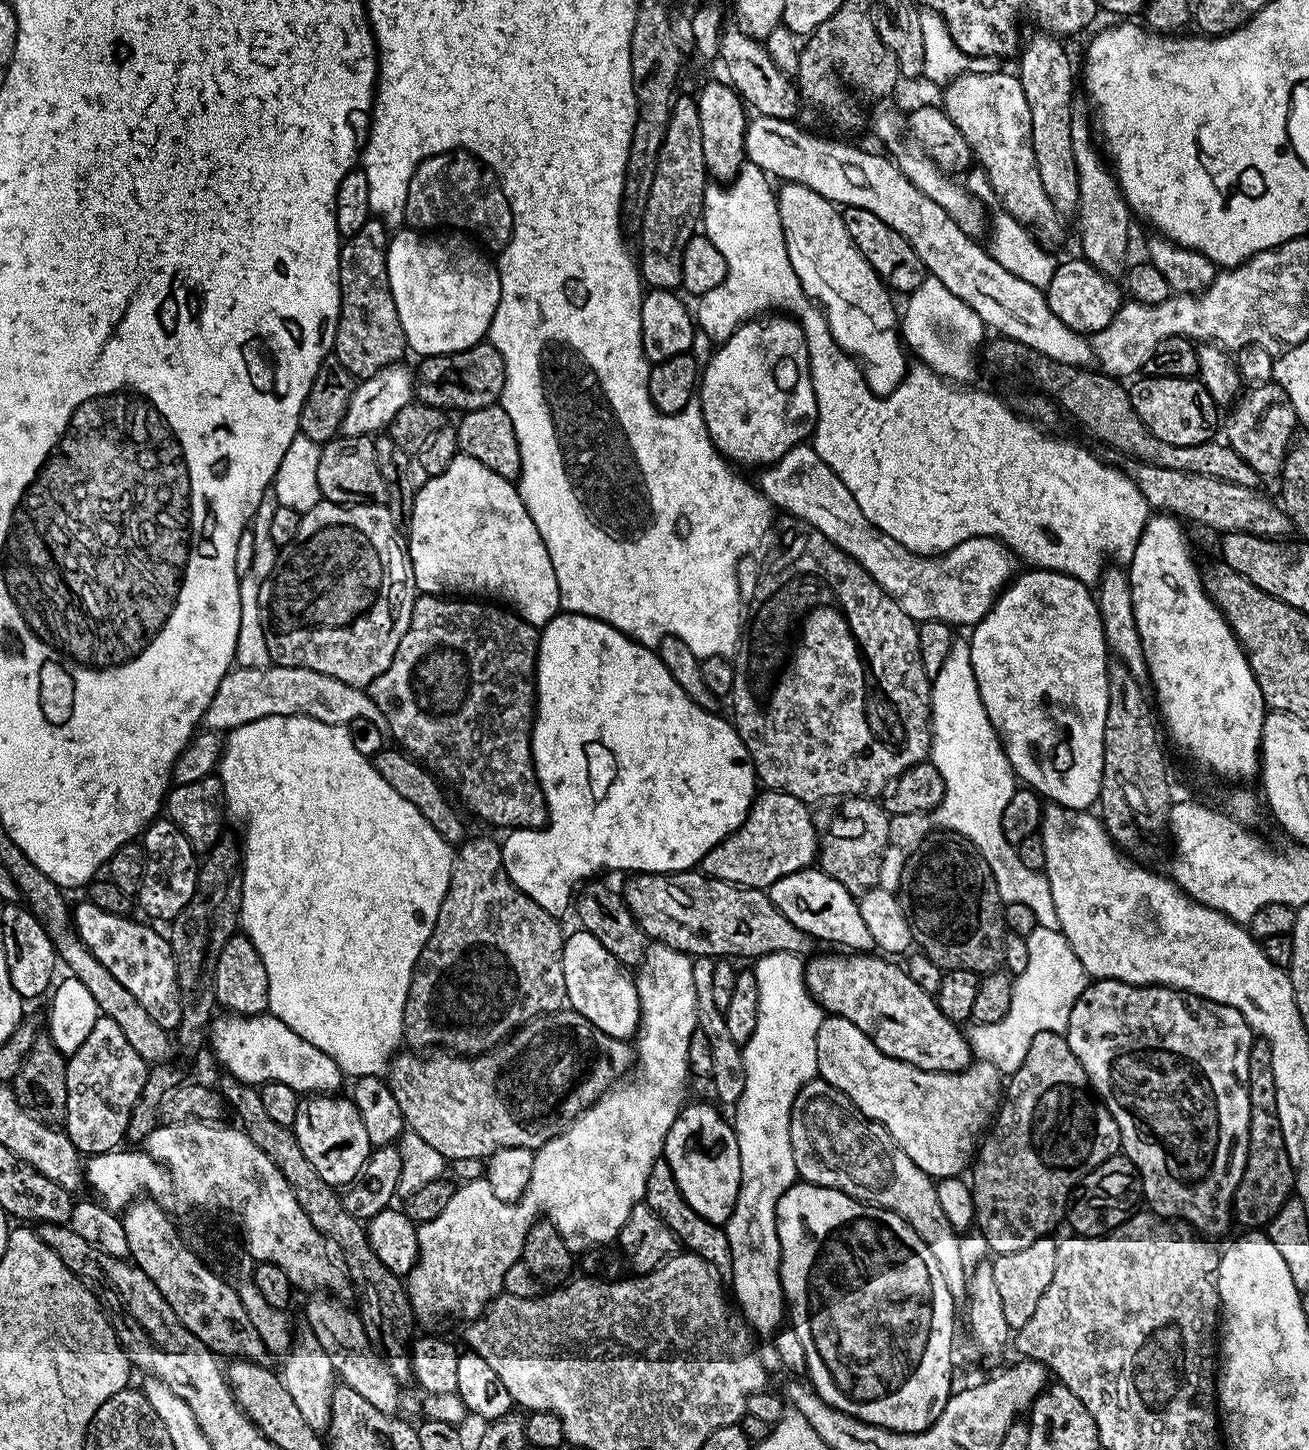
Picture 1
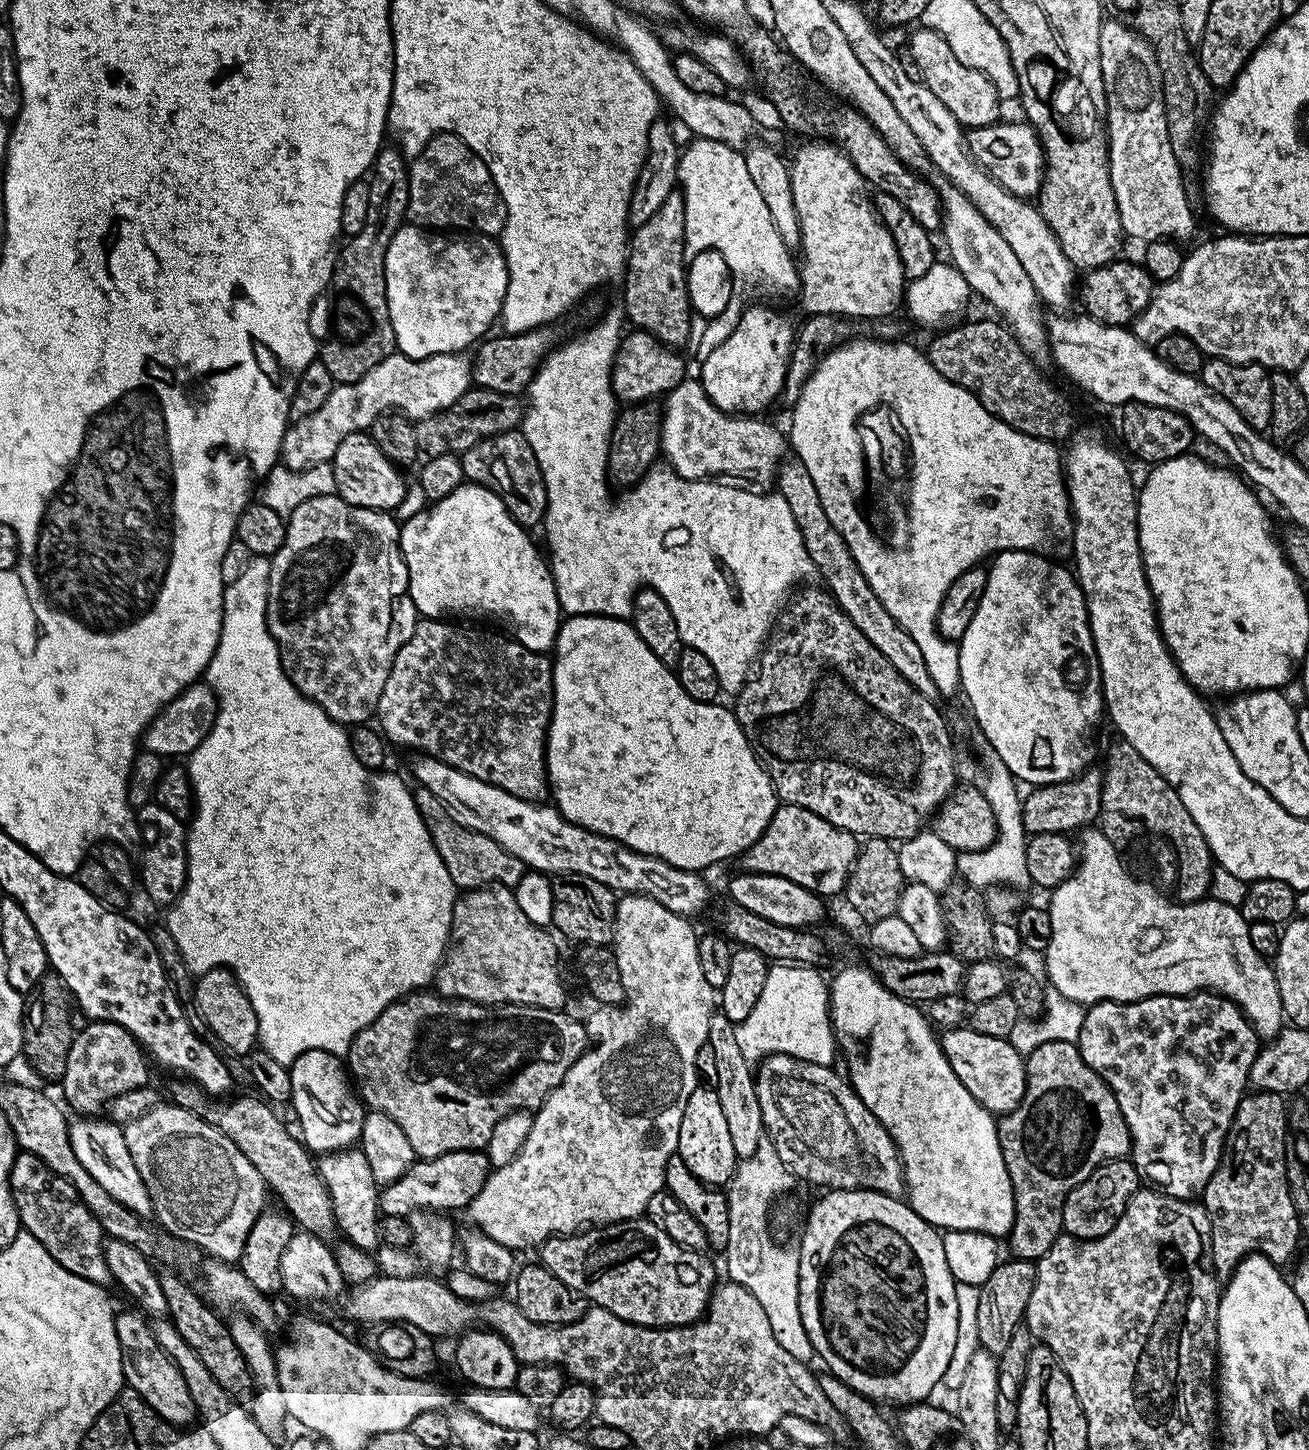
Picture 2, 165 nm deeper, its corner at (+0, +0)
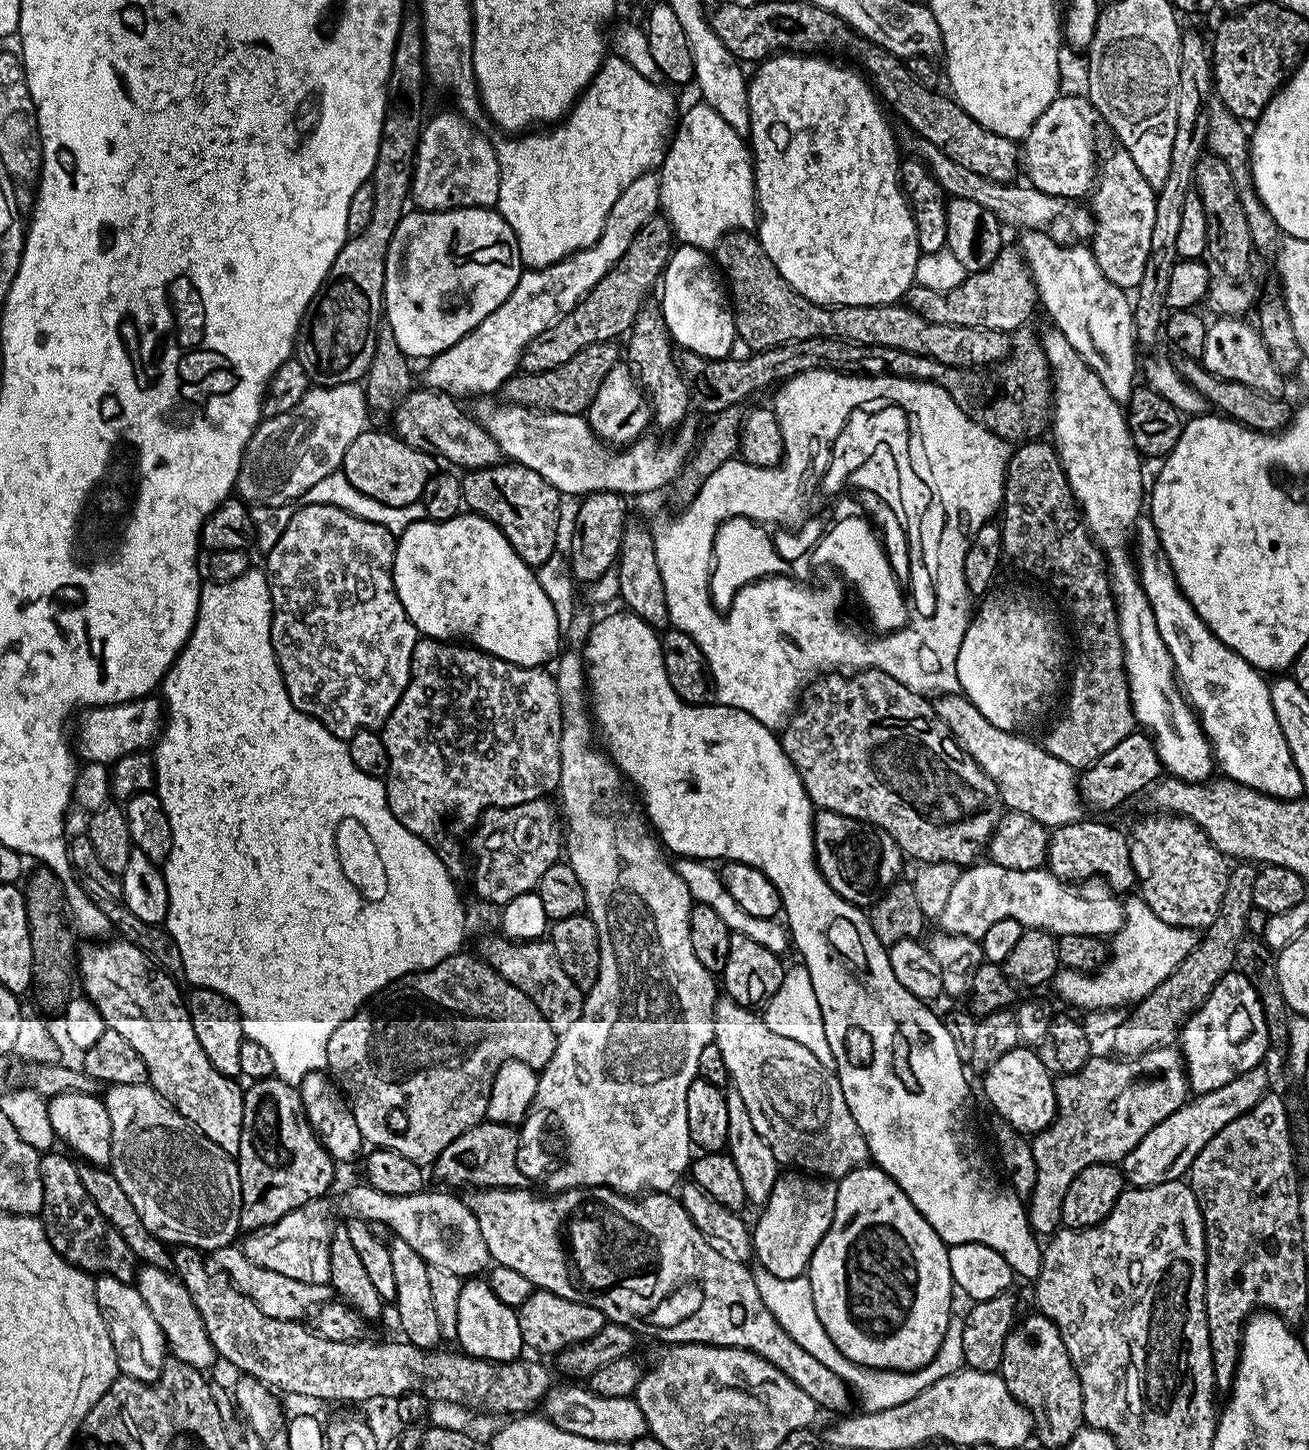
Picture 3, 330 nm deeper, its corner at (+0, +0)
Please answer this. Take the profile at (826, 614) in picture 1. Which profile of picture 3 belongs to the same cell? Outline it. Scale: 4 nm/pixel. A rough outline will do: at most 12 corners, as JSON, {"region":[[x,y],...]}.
{"region":[[821,674],[778,739],[819,811],[971,866],[1006,809],[890,674]]}

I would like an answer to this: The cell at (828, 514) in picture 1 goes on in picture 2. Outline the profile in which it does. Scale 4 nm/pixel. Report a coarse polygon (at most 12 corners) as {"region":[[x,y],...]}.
{"region":[[699,379],[662,404],[660,447],[687,480],[773,483],[786,436],[723,412]]}

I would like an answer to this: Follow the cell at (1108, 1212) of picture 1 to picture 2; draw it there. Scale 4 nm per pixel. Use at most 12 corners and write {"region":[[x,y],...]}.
{"region":[[1131,1159],[1098,1166],[1060,1208],[1063,1231],[1097,1240],[1142,1177]]}

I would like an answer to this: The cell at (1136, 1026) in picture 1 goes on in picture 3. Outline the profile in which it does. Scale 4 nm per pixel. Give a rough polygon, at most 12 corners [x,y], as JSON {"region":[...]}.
{"region":[[1235,970],[1184,1023],[1188,1087],[1218,1090],[1270,1052],[1258,990]]}

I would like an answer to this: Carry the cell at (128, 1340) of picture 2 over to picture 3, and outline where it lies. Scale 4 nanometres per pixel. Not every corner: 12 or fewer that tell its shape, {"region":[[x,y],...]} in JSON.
{"region":[[97,1275],[117,1369],[153,1384],[166,1345],[135,1283]]}

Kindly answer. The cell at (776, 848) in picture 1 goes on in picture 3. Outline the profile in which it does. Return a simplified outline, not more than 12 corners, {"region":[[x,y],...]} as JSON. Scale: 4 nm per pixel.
{"region":[[817,811],[817,869],[846,902],[876,903],[906,857],[886,830]]}

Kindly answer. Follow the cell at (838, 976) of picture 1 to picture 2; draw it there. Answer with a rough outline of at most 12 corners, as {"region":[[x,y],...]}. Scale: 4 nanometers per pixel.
{"region":[[971,1026],[939,1041],[958,1082],[988,1112],[1013,1112],[1025,1057]]}

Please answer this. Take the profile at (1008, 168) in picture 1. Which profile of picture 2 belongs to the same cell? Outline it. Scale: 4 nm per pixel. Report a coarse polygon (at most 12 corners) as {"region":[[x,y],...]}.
{"region":[[923,26],[908,48],[923,80],[962,126],[1001,119],[986,74],[958,62]]}

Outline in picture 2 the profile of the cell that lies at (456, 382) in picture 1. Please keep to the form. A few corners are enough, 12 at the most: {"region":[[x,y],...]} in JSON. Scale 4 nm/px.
{"region":[[554,329],[489,335],[475,387],[523,393],[557,347]]}

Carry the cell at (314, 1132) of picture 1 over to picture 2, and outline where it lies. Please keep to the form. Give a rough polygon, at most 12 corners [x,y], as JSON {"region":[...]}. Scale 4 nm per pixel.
{"region":[[358,1146],[319,1157],[339,1235],[381,1247],[380,1188]]}

